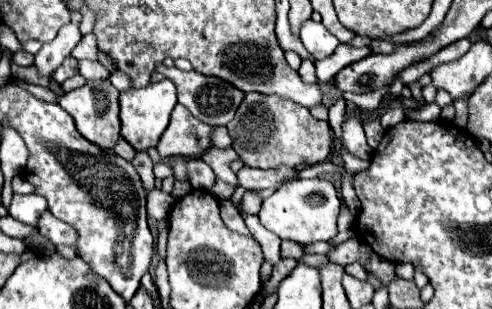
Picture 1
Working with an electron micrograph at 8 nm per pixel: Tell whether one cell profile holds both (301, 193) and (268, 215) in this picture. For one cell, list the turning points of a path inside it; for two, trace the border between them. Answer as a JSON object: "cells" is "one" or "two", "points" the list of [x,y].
{"cells":"one","points":[[278,207]]}

